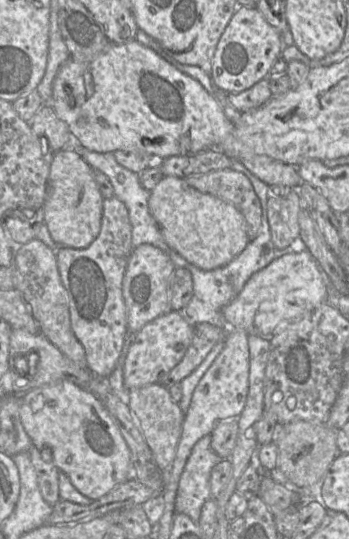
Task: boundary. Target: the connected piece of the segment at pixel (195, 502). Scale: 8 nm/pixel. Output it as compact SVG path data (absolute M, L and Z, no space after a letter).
M205 435L195 443L179 479L174 504L175 513L186 514L193 522L199 522L203 504L212 497L209 483L211 470L221 460L222 458L211 448L211 435Z

